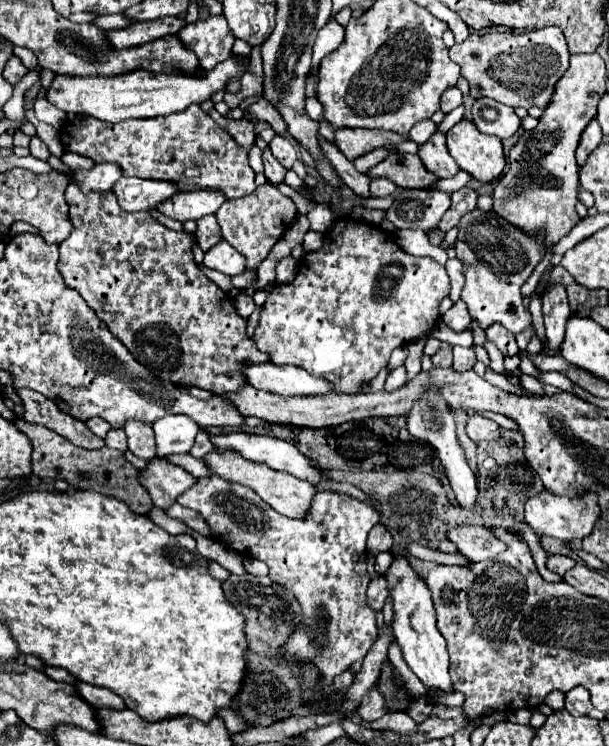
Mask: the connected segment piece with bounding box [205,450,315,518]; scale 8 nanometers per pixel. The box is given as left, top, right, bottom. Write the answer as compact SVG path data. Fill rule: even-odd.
M211 450L205 456L205 464L211 470L211 474L221 476L223 480L237 482L237 484L253 488L271 508L275 508L279 514L289 516L289 518L293 518L293 516L303 518L307 514L307 508L309 508L311 498L315 494L315 488L309 482L299 480L299 478L295 478L291 474L285 474L285 472L271 470L271 468L267 468L267 464L255 464L251 460L243 460L243 456L239 456L237 452L223 452L221 454L217 450Z

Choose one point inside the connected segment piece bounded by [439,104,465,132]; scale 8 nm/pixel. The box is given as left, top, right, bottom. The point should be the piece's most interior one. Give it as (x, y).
(454, 116)

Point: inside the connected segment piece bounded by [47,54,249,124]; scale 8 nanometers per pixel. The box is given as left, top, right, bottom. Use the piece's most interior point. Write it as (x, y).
(140, 94)

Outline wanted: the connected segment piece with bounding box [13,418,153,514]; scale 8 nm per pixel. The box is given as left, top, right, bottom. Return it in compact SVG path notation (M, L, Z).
M13 418L13 424L25 432L33 442L33 474L39 478L51 478L51 480L65 480L73 488L79 490L95 490L107 496L115 496L117 500L123 500L129 504L129 508L137 514L149 514L153 504L147 496L147 488L139 484L139 470L125 458L123 452L115 452L105 448L99 450L85 450L75 448L75 444L63 440L57 432L51 432L49 428L43 428L41 424L25 424L21 418Z

